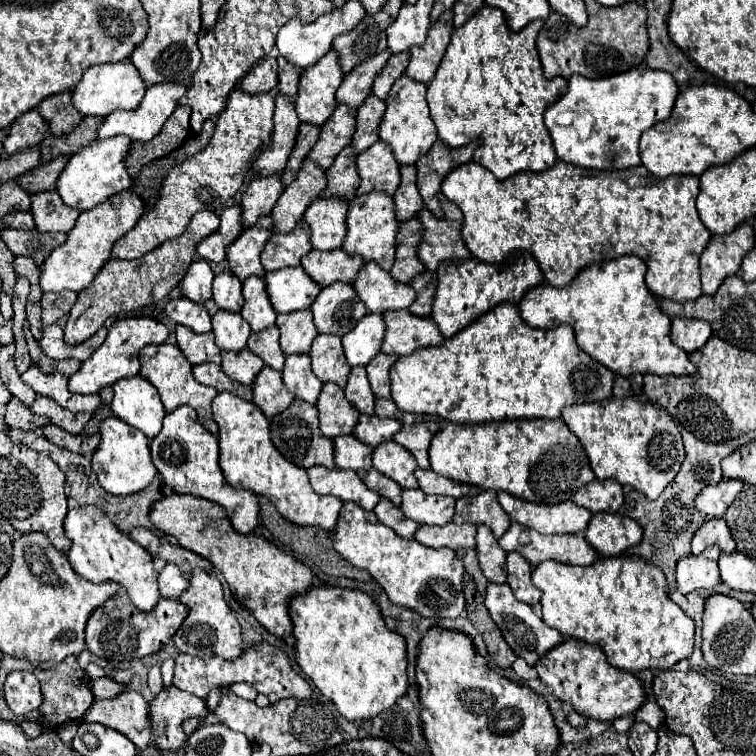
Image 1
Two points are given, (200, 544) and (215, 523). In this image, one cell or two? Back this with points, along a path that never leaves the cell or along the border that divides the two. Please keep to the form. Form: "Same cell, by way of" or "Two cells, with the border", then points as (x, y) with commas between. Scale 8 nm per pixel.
Same cell, by way of (209, 534)

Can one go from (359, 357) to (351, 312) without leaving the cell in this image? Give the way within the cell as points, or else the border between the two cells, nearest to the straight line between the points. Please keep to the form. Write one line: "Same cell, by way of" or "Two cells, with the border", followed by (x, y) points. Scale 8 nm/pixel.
Two cells, with the border (342, 338), (350, 333), (358, 324), (358, 321), (361, 321), (369, 312)

